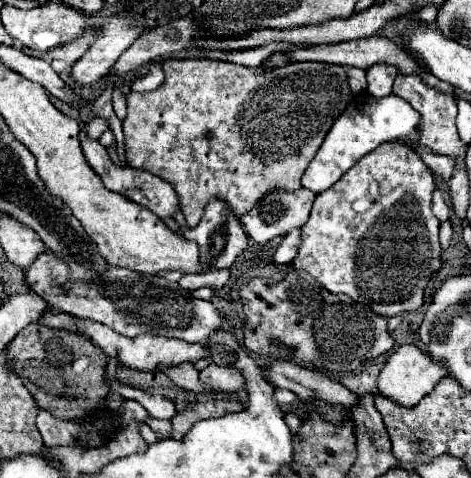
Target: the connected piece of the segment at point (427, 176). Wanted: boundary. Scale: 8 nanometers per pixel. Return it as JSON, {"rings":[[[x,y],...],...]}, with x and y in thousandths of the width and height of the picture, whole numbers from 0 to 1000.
{"rings":[[[815,299],[781,320],[756,349],[735,358],[718,383],[675,404],[654,467],[641,475],[637,521],[620,546],[624,563],[667,575],[701,613],[730,613],[743,626],[777,634],[811,663],[887,651],[900,638],[900,605],[917,571],[934,563],[934,462],[917,450],[913,421],[921,404],[921,366],[896,333],[858,299]]]}

